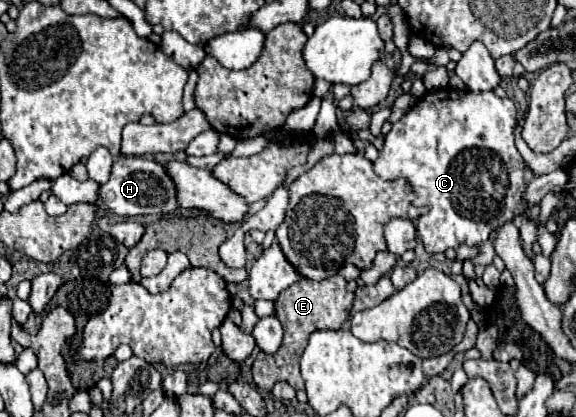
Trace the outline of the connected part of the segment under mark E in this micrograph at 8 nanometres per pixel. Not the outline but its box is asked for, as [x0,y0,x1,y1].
[252,275,354,391]

